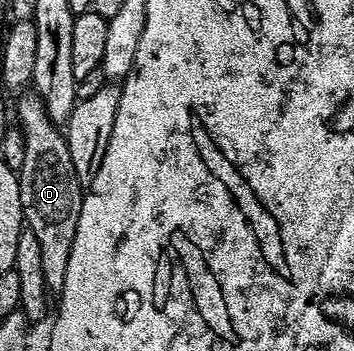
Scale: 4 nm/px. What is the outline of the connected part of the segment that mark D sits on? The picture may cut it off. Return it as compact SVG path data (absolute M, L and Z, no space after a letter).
M22 94L17 100L16 124L24 134L24 166L18 172L22 218L28 231L36 234L36 242L40 245L46 291L58 294L68 274L68 254L72 254L72 238L76 238L84 188L78 183L76 170L72 170L63 129L48 118L41 98L37 94Z

